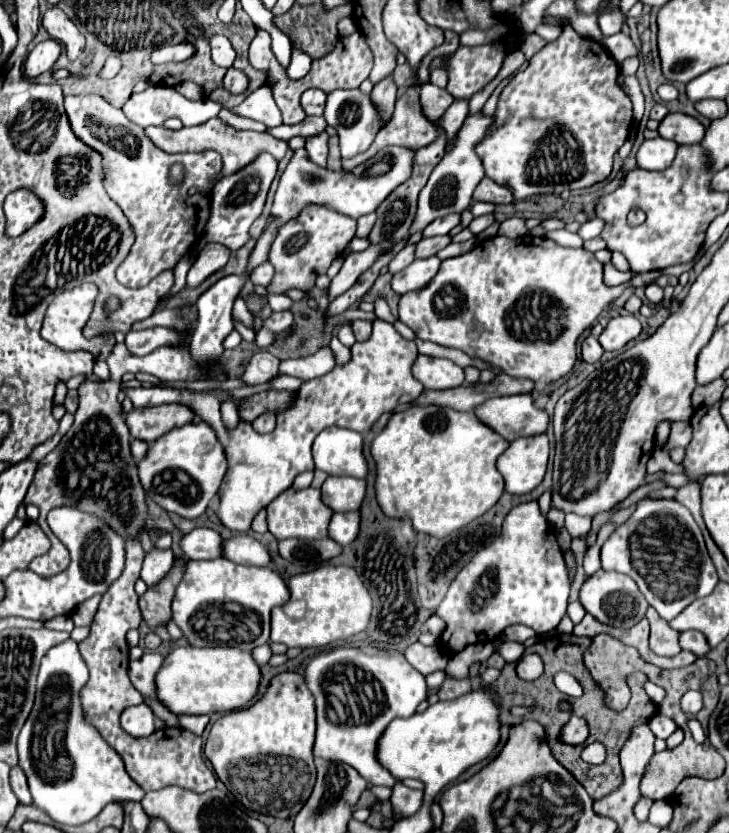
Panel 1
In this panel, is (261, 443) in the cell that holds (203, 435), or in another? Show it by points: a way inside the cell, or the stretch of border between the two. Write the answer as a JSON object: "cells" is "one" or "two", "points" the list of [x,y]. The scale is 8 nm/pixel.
{"cells":"two","points":[[203,421],[214,429],[219,442],[223,445],[226,456],[226,474],[215,498]]}

